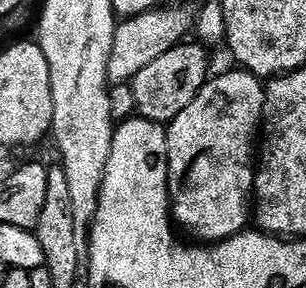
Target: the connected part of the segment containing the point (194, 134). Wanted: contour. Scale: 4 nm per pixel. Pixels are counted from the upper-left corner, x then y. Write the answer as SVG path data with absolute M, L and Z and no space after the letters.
M233 70L207 78L192 105L166 127L172 218L181 230L195 235L190 237L206 243L239 235L252 215L256 136L266 89L251 71Z

